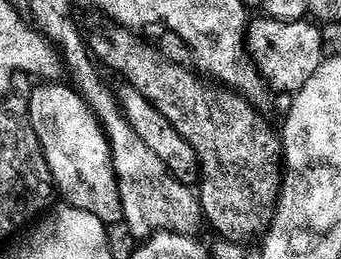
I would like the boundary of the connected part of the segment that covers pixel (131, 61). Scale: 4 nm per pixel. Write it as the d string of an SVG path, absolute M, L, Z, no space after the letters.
M105 21L102 27L95 28L89 37L87 35L87 43L92 54L105 67L107 65L123 75L124 82L139 91L194 147L200 159L199 200L208 226L210 223L225 241L249 241L245 239L264 236L272 228L283 186L282 136L269 128L268 121L257 112L260 110L244 96L228 89L217 92L218 88L196 70L188 67L188 71L183 64L168 59L155 44L137 35L140 34L119 23Z

